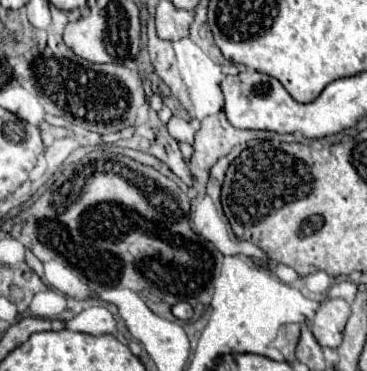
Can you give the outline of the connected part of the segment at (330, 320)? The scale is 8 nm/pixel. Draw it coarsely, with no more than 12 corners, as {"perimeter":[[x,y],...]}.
{"perimeter":[[343,298],[321,302],[309,328],[325,348],[337,348],[351,306]]}

